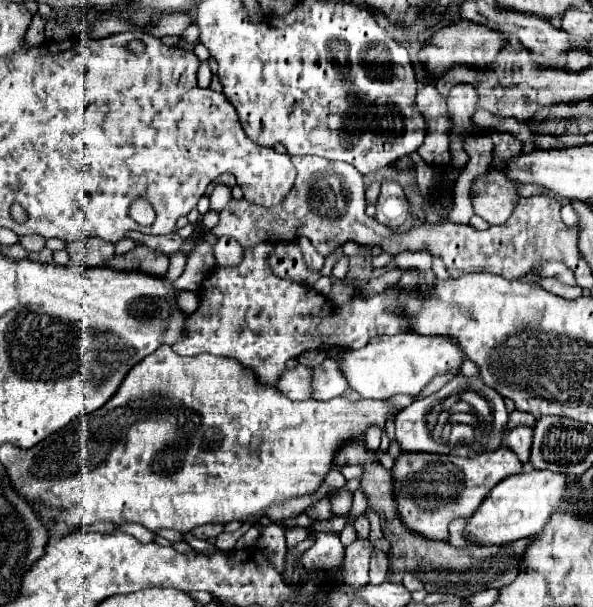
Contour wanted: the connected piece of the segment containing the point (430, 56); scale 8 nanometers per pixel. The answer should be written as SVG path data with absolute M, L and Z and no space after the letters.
M454 21L442 27L430 39L430 43L420 51L418 63L422 63L432 75L442 75L446 69L454 65L468 65L480 69L494 63L496 55L504 49L504 45L506 45L506 33L500 33L498 29L488 29L474 21Z

